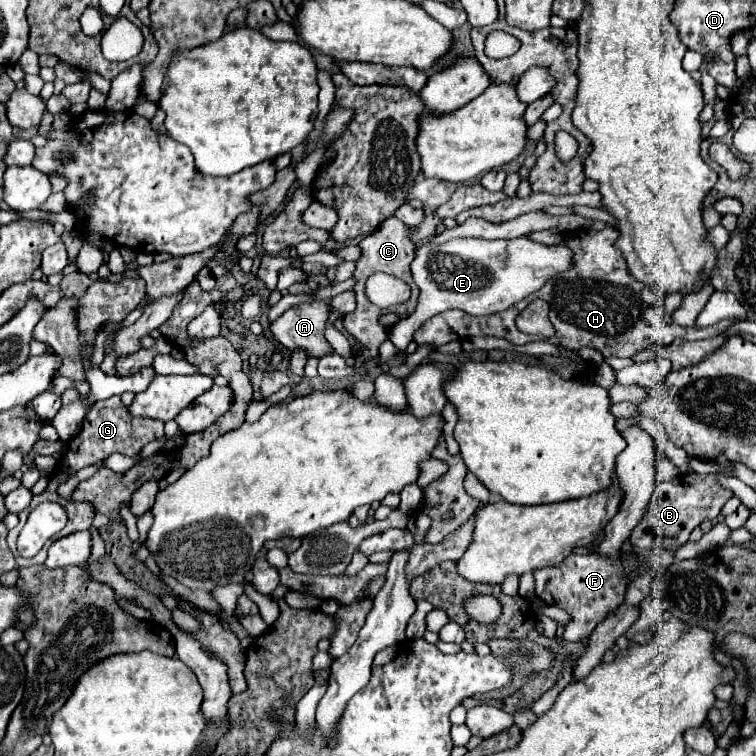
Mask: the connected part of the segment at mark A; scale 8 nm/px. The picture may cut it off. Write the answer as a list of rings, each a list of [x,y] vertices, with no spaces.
[[[327,300],[299,304],[289,308],[283,316],[279,316],[271,326],[271,334],[277,342],[281,342],[287,350],[303,348],[307,358],[321,358],[331,354],[333,348],[325,340],[329,308]]]

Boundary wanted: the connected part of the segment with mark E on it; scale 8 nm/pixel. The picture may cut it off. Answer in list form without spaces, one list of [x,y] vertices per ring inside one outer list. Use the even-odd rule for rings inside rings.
[[[453,238],[445,244],[435,244],[427,240],[415,250],[415,258],[411,262],[413,280],[421,290],[419,304],[411,316],[393,326],[389,340],[399,352],[403,352],[413,340],[413,332],[425,320],[429,320],[429,316],[435,316],[449,308],[459,308],[471,316],[489,316],[495,312],[503,312],[541,288],[545,280],[569,268],[571,256],[573,254],[569,254],[569,250],[561,244],[545,246],[527,238]]]

